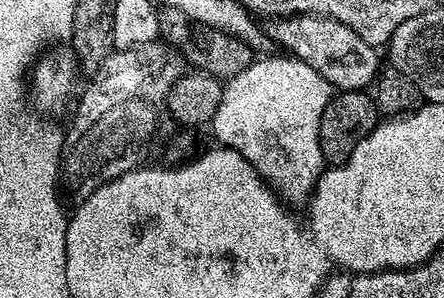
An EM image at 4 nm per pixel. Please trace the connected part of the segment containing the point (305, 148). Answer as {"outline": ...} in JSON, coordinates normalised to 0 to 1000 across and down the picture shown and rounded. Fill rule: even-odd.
{"outline":[[[626,181],[574,195],[559,232],[550,232],[550,245],[532,245],[532,258],[507,268],[500,349],[495,366],[486,366],[477,430],[489,477],[502,493],[538,507],[579,567],[581,584],[613,617],[615,638],[631,648],[646,685],[687,685],[716,614],[716,591],[730,570],[721,500],[721,393],[743,349],[748,295],[739,268],[703,232],[703,218],[685,218],[685,205]]]}

